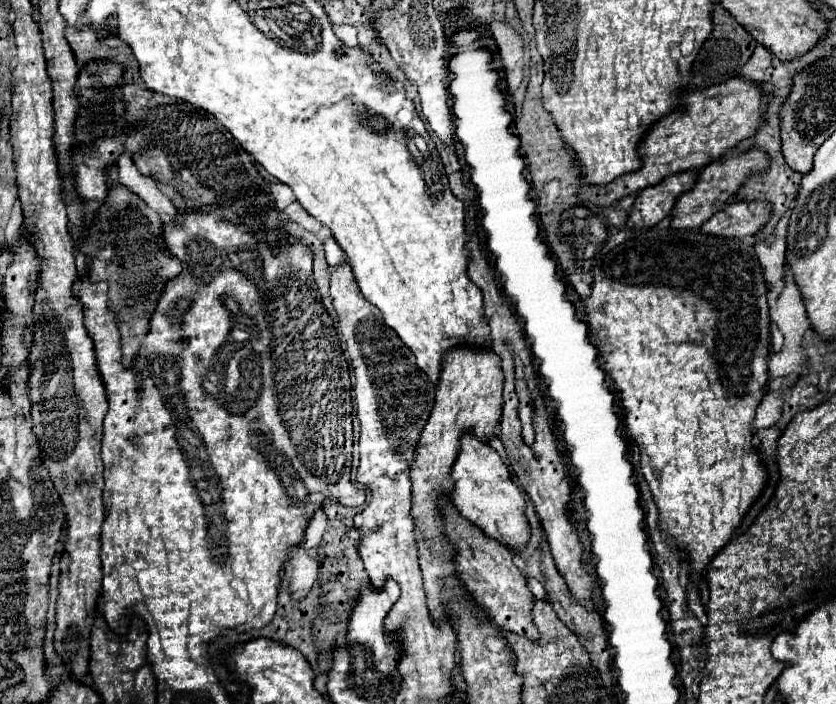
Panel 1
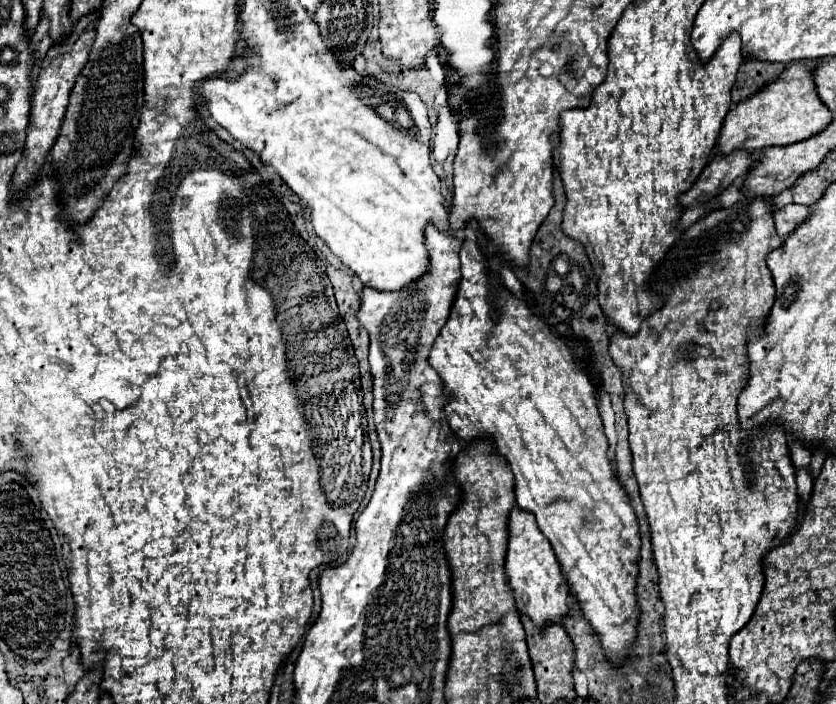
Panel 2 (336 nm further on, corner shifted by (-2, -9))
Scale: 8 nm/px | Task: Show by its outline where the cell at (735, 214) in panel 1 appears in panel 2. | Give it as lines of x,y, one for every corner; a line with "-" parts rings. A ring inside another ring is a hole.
786,205
786,207
780,207
776,213
774,213
774,219
776,219
776,231
780,237
788,237
794,227
798,227
798,223
802,223
802,219
808,219
810,217
810,207
806,205

